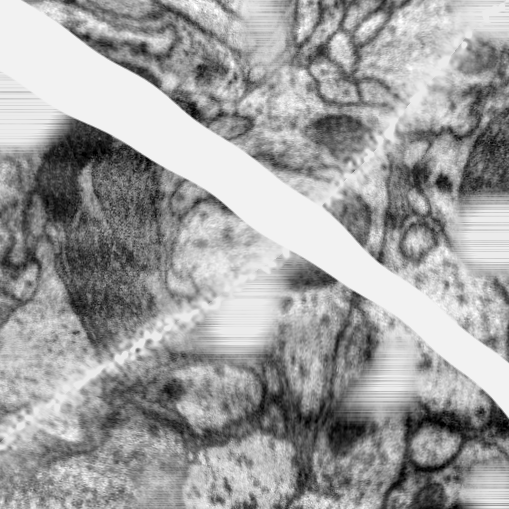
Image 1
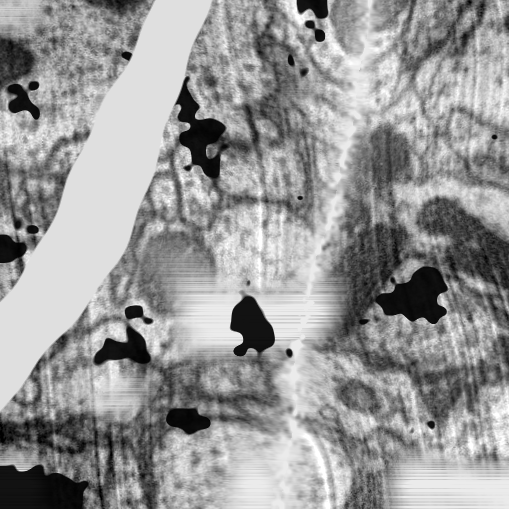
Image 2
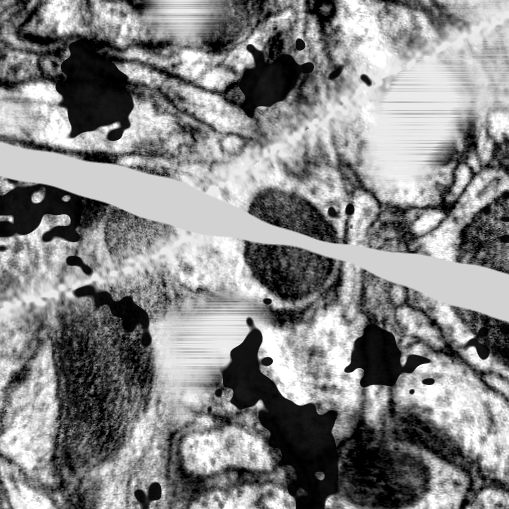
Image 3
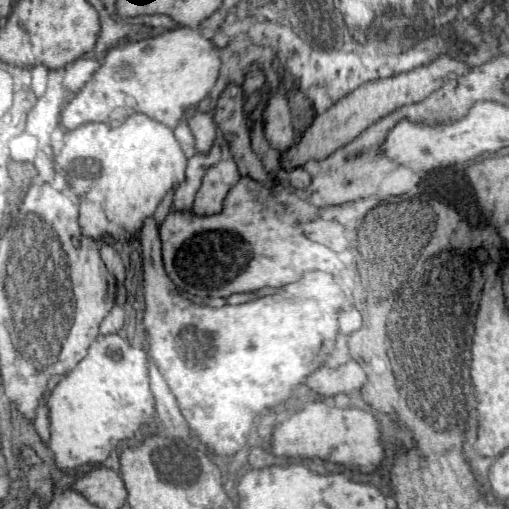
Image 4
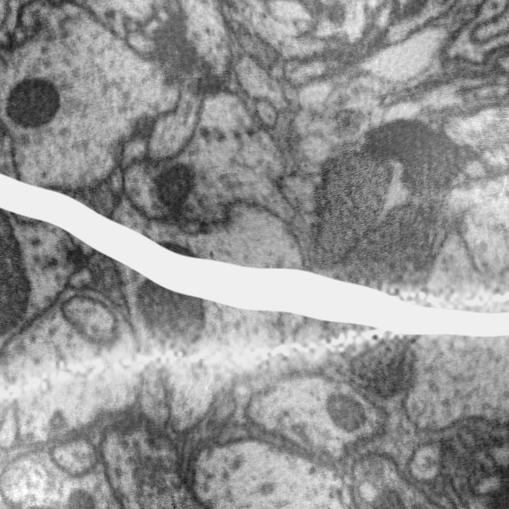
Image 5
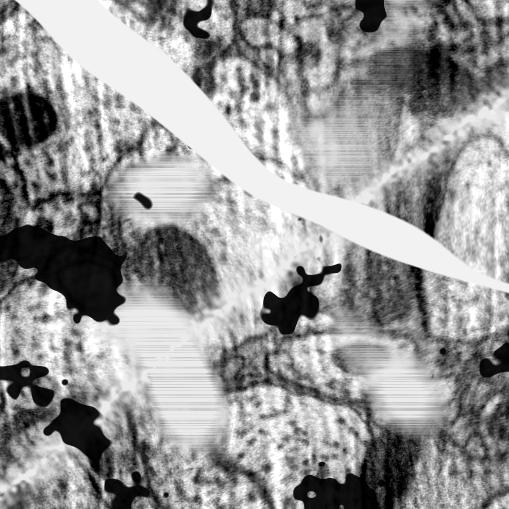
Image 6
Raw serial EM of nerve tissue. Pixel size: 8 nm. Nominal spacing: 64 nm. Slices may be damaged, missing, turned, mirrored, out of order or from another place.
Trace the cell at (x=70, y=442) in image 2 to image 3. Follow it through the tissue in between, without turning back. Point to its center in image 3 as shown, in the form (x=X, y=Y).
(x=492, y=504)

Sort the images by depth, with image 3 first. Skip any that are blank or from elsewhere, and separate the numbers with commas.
3, 4, 1, 5, 6, 2

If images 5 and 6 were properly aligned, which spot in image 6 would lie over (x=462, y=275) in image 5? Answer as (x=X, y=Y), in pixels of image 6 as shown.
(x=492, y=160)

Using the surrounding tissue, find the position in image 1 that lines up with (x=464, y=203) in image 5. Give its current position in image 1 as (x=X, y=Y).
(x=40, y=243)

